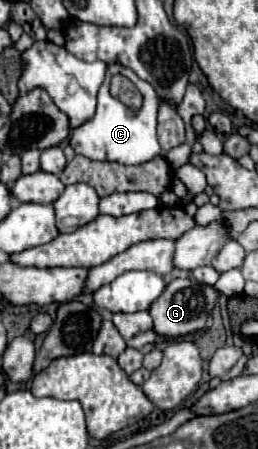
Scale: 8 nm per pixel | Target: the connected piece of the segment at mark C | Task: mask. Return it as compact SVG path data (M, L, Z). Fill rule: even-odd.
M107 64L107 76L105 76L105 82L101 84L99 88L99 96L97 96L97 112L91 120L83 122L81 126L73 128L71 130L71 146L77 154L83 154L91 160L109 160L109 162L119 162L119 164L143 164L143 162L149 162L151 158L165 158L173 170L189 164L191 160L191 148L197 140L197 134L195 130L191 128L191 118L195 114L203 114L205 112L205 100L203 100L203 94L201 90L195 86L195 84L189 84L187 86L187 92L185 92L185 98L183 102L179 104L177 112L181 114L183 122L185 122L185 130L187 130L187 140L179 146L179 148L173 148L169 152L163 152L159 142L157 142L157 136L155 136L155 126L157 126L157 106L159 106L159 100L157 100L157 94L153 90L151 84L147 84L145 80L141 80L133 70L121 66L121 64ZM113 74L123 74L127 76L135 86L137 90L141 92L143 96L143 106L141 110L135 114L131 112L127 106L119 104L111 94L109 94L109 80Z

